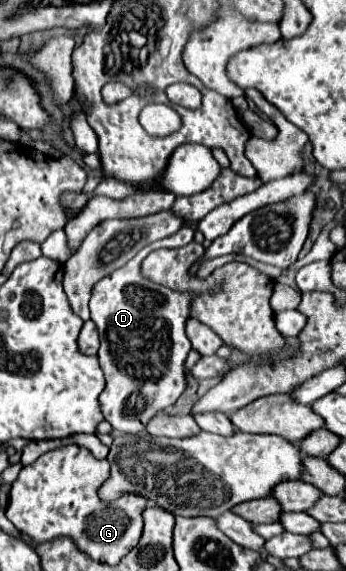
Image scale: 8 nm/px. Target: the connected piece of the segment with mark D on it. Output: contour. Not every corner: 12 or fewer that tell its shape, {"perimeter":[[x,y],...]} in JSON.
{"perimeter":[[142,248],[92,292],[100,394],[138,434],[186,390],[194,292],[142,276]]}

